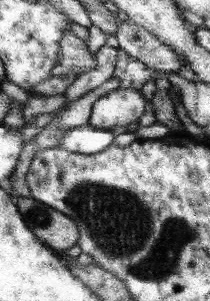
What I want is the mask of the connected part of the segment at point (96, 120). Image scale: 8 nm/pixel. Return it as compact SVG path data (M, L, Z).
M118 87L94 101L89 125L109 131L116 126L129 126L138 122L147 104L146 97L138 89Z

